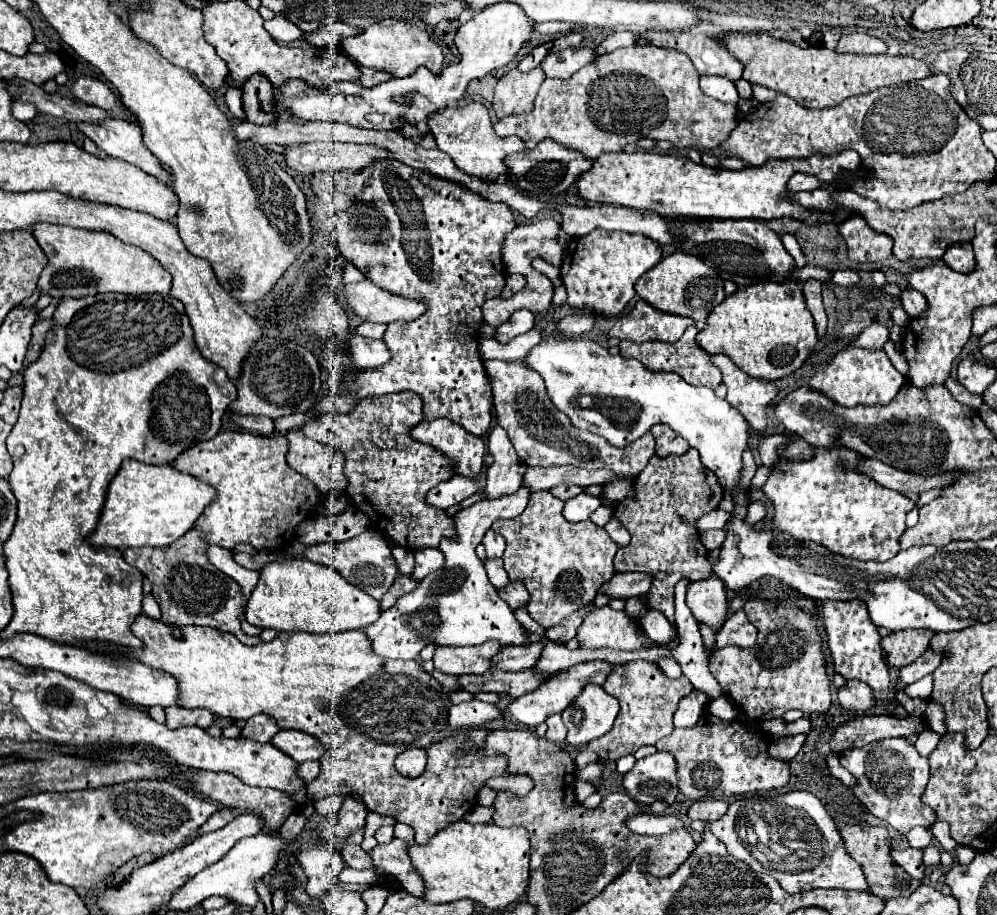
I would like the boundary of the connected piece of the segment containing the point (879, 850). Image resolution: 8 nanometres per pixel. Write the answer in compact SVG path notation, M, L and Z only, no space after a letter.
M841 824L839 834L843 838L845 850L851 854L851 858L855 862L859 862L859 866L863 868L865 880L869 884L869 890L873 894L877 894L879 898L899 898L899 896L911 896L915 892L915 888L921 884L919 880L911 878L893 858L891 858L891 838L889 832L885 828L863 828L859 824Z

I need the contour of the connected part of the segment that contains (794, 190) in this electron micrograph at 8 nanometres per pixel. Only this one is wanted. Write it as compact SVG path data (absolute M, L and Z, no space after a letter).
M803 172L793 174L793 180L787 184L787 190L791 194L799 194L799 192L811 192L819 188L819 180L813 180L813 176L807 176Z

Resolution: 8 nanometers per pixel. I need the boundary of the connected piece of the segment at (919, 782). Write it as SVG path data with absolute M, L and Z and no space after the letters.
M907 738L879 740L863 748L845 750L839 754L839 762L859 780L859 786L853 788L855 796L873 816L885 820L897 832L907 834L915 826L929 828L937 820L935 812L921 802L929 778L929 762L917 754L915 746Z

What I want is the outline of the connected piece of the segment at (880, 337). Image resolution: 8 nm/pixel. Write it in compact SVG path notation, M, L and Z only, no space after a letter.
M875 322L873 326L869 326L865 332L861 332L859 336L851 338L847 346L843 348L867 348L867 350L883 350L885 342L889 340L889 330L885 326L881 326L879 322Z

